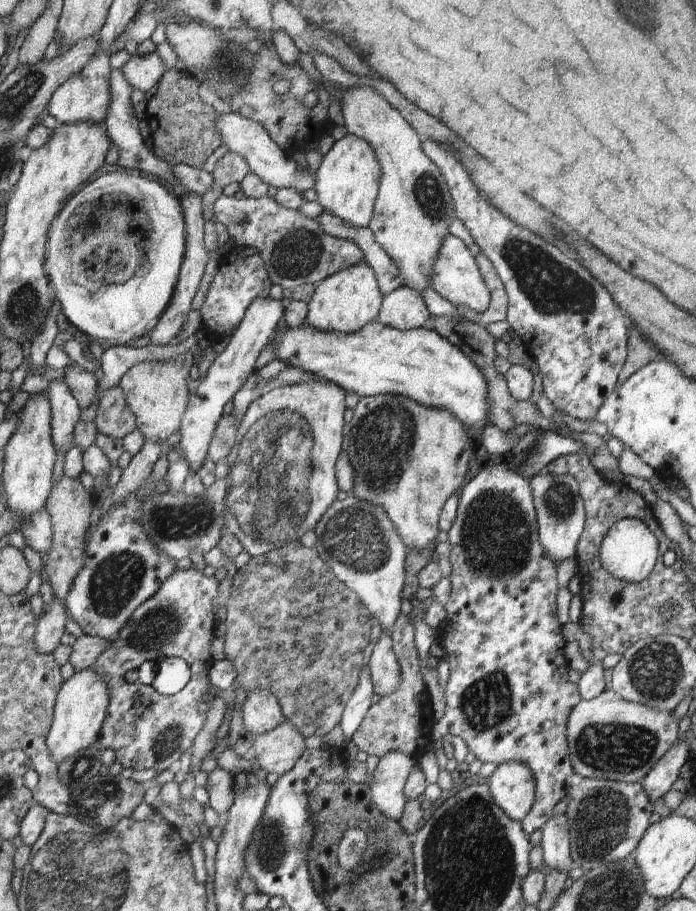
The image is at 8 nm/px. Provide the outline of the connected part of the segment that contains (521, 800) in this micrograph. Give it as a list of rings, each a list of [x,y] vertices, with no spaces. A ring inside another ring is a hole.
[[[509,760],[497,765],[489,781],[494,802],[515,821],[530,812],[535,799],[534,773],[523,763]]]

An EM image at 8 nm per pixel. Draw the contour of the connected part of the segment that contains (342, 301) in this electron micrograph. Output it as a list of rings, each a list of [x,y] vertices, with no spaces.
[[[358,261],[327,276],[315,287],[312,300],[307,304],[305,322],[321,331],[351,333],[377,320],[382,301],[383,294],[373,270],[366,263]]]

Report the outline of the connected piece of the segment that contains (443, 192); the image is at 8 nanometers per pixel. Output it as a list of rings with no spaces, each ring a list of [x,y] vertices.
[[[358,85],[348,88],[342,88],[342,114],[345,120],[345,126],[350,133],[359,136],[370,143],[370,146],[374,149],[376,158],[381,166],[381,179],[379,182],[379,191],[377,194],[377,199],[375,200],[374,210],[372,218],[369,222],[370,230],[373,232],[376,242],[384,249],[390,258],[398,265],[400,272],[402,273],[403,279],[405,280],[404,286],[410,287],[418,292],[422,292],[424,288],[429,286],[430,273],[433,271],[434,261],[437,260],[437,254],[439,253],[440,247],[445,241],[445,236],[448,232],[448,225],[451,224],[453,220],[456,219],[456,213],[454,210],[453,200],[451,194],[449,193],[449,188],[447,187],[446,181],[442,176],[441,170],[432,162],[426,153],[422,150],[421,142],[422,137],[414,130],[414,127],[407,121],[404,117],[396,110],[381,94],[378,94],[373,88],[365,87],[364,85]]]

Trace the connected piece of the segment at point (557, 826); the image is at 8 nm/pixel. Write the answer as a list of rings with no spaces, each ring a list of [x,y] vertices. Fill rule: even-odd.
[[[552,815],[541,828],[543,859],[547,867],[569,872],[575,865],[569,847],[569,826],[566,815]]]

